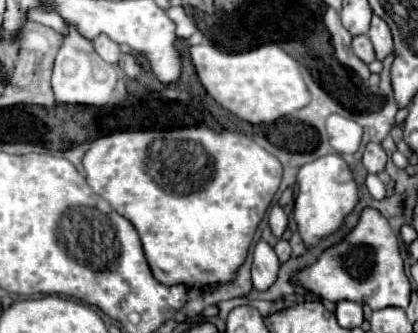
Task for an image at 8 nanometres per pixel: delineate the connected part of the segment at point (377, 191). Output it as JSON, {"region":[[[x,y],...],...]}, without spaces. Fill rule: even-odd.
{"region":[[[368,175],[366,177],[366,187],[368,187],[368,191],[370,191],[370,195],[374,199],[384,199],[386,197],[386,187],[376,175]]]}

